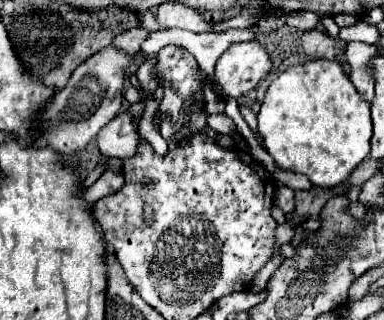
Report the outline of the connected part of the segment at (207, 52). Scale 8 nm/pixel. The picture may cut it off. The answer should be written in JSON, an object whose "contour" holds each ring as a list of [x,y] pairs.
{"contour":[[[165,29],[165,31],[153,31],[141,45],[141,51],[145,55],[153,55],[161,51],[165,45],[181,45],[187,49],[207,73],[207,79],[211,83],[211,89],[215,93],[215,65],[217,59],[233,45],[235,41],[249,41],[255,39],[253,29],[231,29],[227,33],[191,33],[191,31],[181,31],[181,29]]]}

